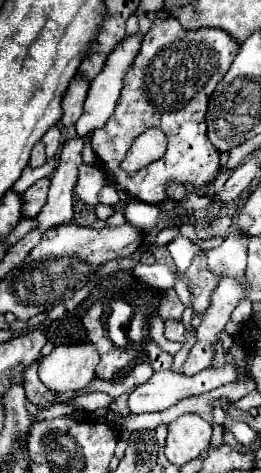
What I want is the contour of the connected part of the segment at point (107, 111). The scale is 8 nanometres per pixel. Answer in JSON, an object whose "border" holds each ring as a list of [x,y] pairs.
{"border":[[[131,35],[131,37],[123,39],[119,43],[119,47],[115,47],[113,53],[107,57],[107,63],[105,63],[103,71],[91,81],[89,95],[85,99],[85,111],[79,117],[79,121],[75,123],[75,131],[77,133],[91,133],[91,131],[103,127],[109,121],[109,117],[113,115],[113,111],[117,107],[117,99],[119,99],[119,93],[121,93],[121,87],[123,87],[123,75],[127,73],[129,65],[133,63],[133,59],[135,59],[135,55],[139,51],[139,43],[141,43],[139,35]]]}

